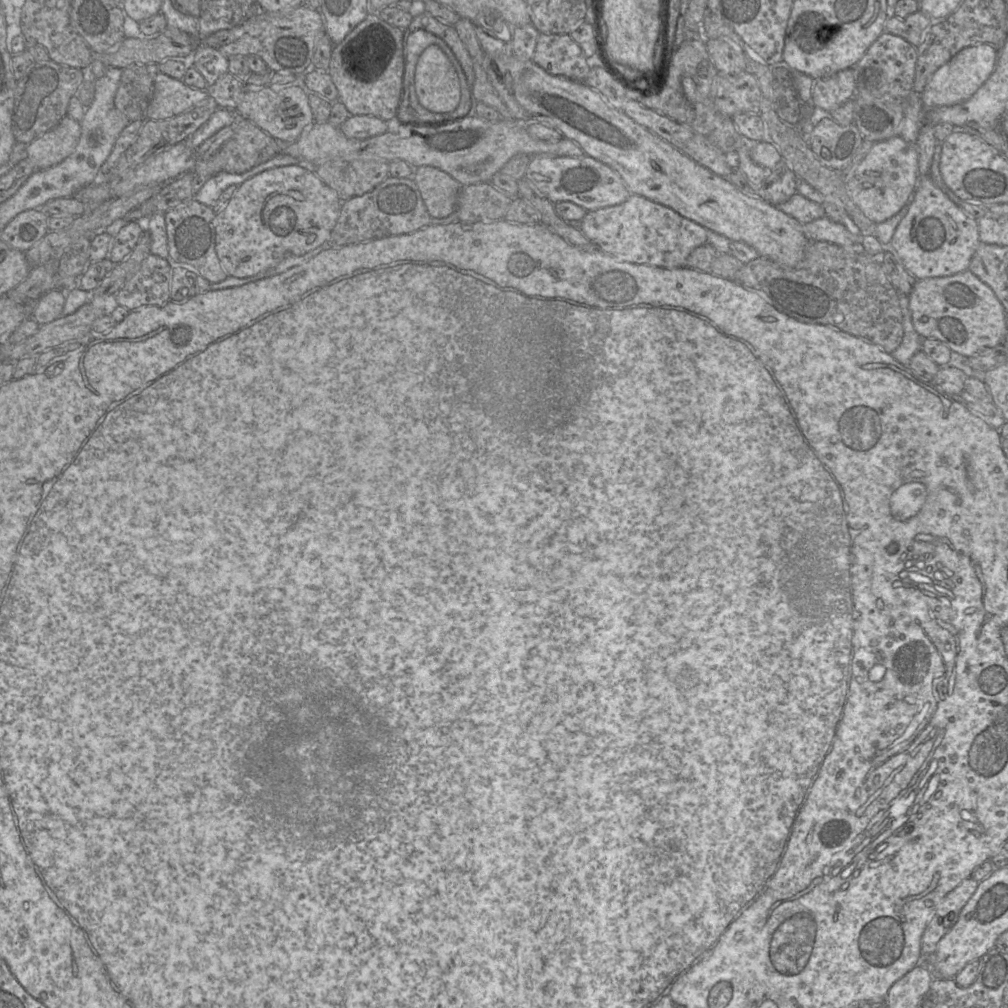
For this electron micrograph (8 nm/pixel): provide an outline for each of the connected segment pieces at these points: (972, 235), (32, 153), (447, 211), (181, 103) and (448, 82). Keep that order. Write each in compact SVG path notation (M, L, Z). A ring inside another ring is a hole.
M924 124L917 137L915 143L918 151L917 187L909 210L896 228L888 247L917 280L952 276L968 270L980 243L977 220L952 202L931 178L931 164L937 146L934 126Z
M65 115L53 129L27 145L27 158L37 170L51 168L67 158L81 135L80 123Z
M420 166L413 170L413 180L432 218L445 218L456 210L462 186L448 173L432 166Z
M158 72L153 97L146 110L146 119L164 120L180 115L202 104L209 97L206 89L196 89L182 80Z
M436 45L420 55L415 70L415 91L419 103L434 113L450 113L461 98L457 72L447 55Z

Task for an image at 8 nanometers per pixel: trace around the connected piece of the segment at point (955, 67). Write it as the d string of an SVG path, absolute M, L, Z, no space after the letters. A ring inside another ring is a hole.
M978 44L962 49L952 59L941 66L930 78L921 93L926 109L953 106L967 101L992 75L999 51L990 44Z

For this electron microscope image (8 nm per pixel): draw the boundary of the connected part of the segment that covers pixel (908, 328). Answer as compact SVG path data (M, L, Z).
M899 293L900 307L903 317L904 336L899 347L890 355L899 363L909 368L910 360L918 351L922 351L921 337L912 323L912 314L909 306L909 296Z

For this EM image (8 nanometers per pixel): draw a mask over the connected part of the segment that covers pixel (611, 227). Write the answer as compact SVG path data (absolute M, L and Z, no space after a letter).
M630 194L620 204L587 211L579 229L598 249L618 261L668 269L685 267L691 252L707 243L708 234L706 228L673 209L637 194Z

